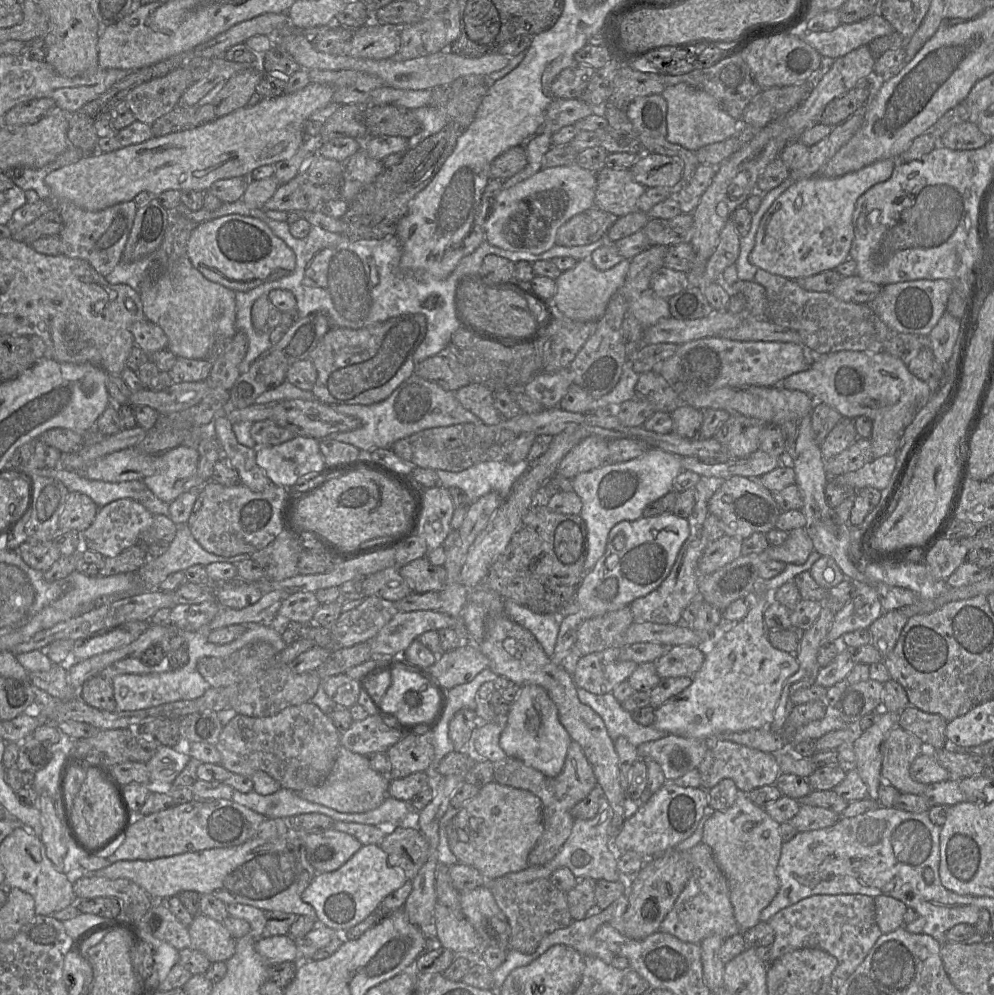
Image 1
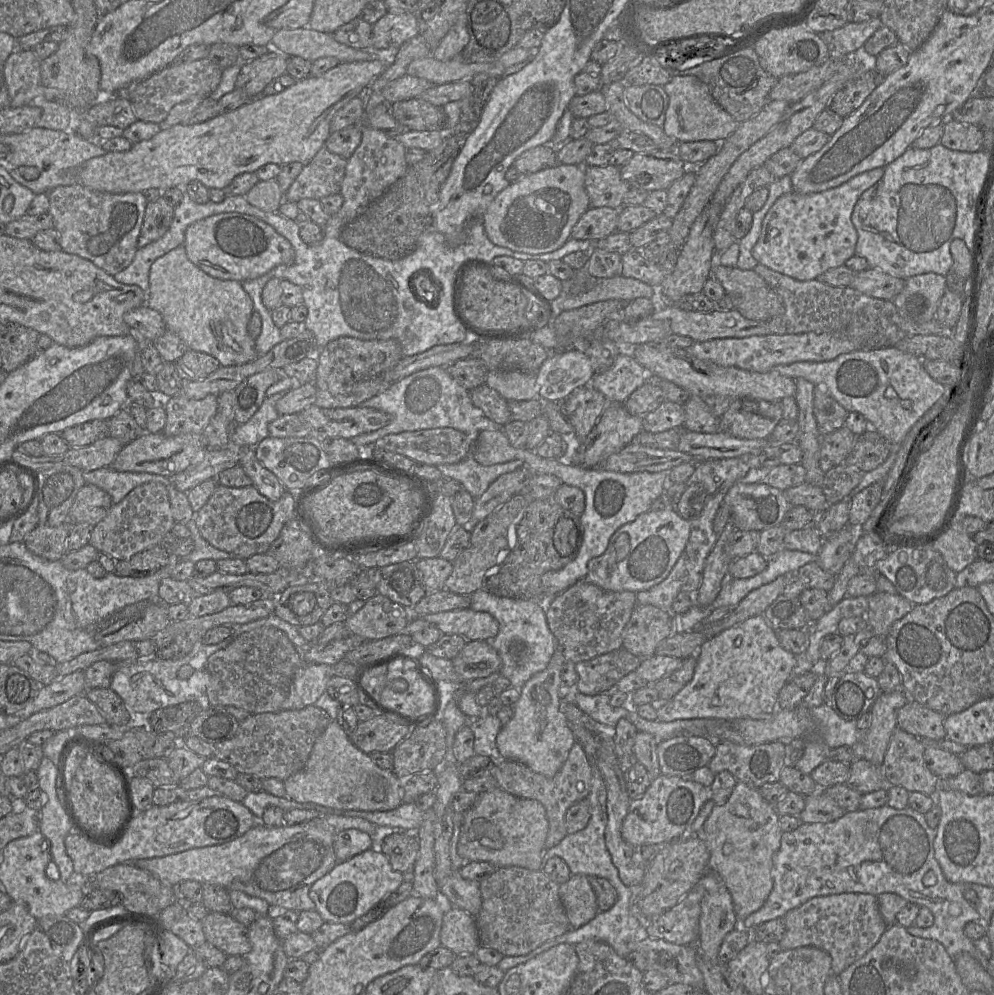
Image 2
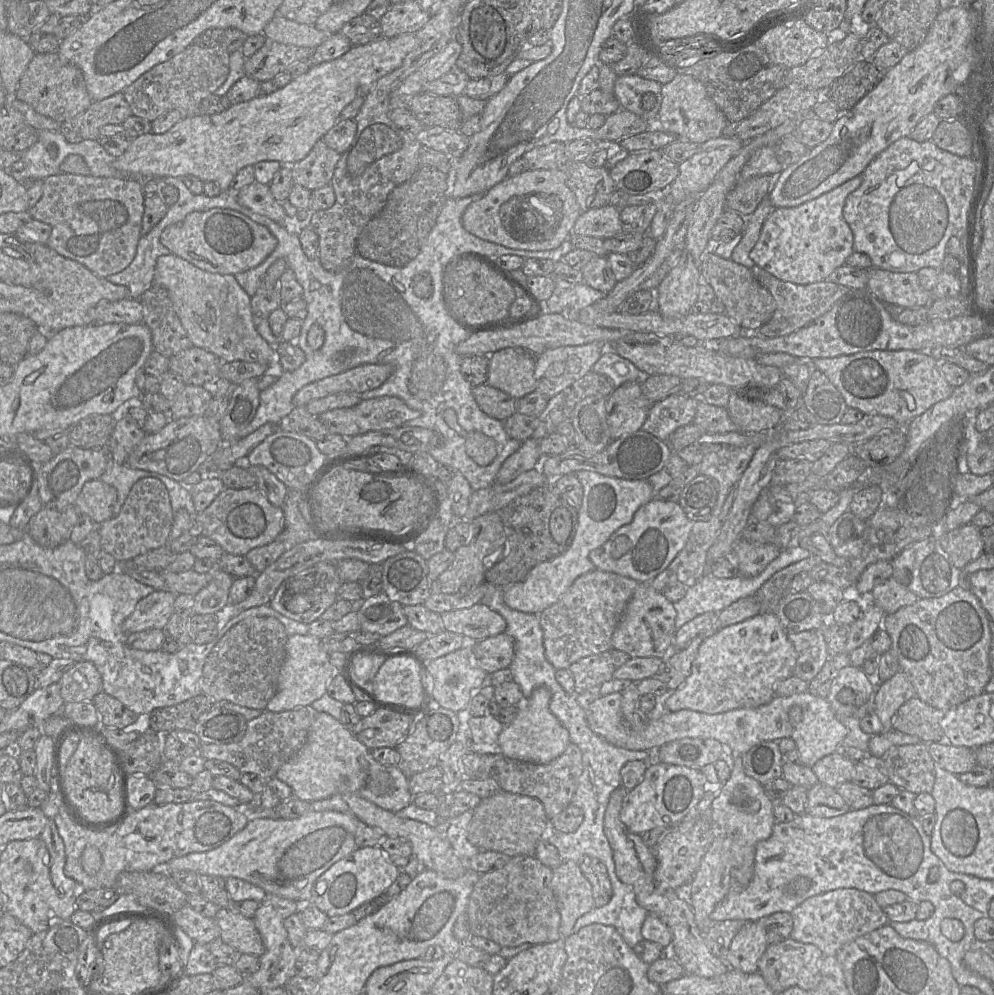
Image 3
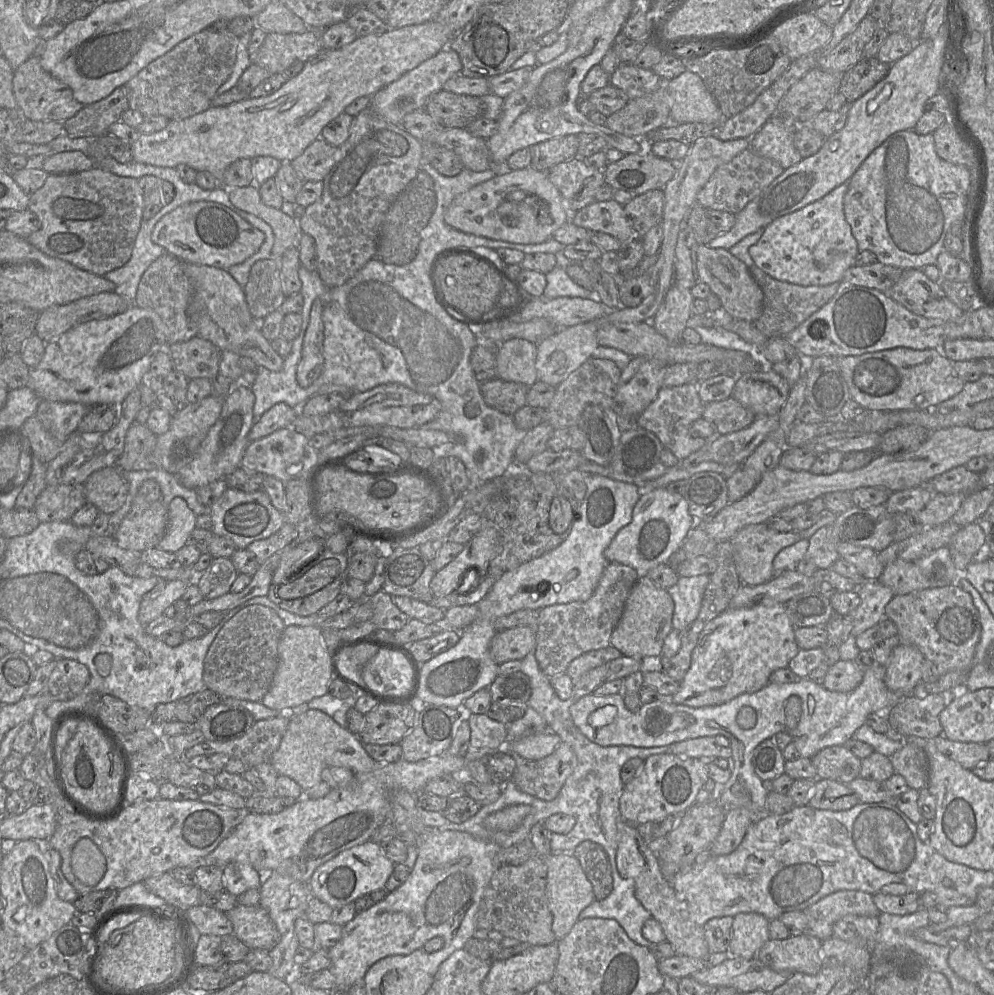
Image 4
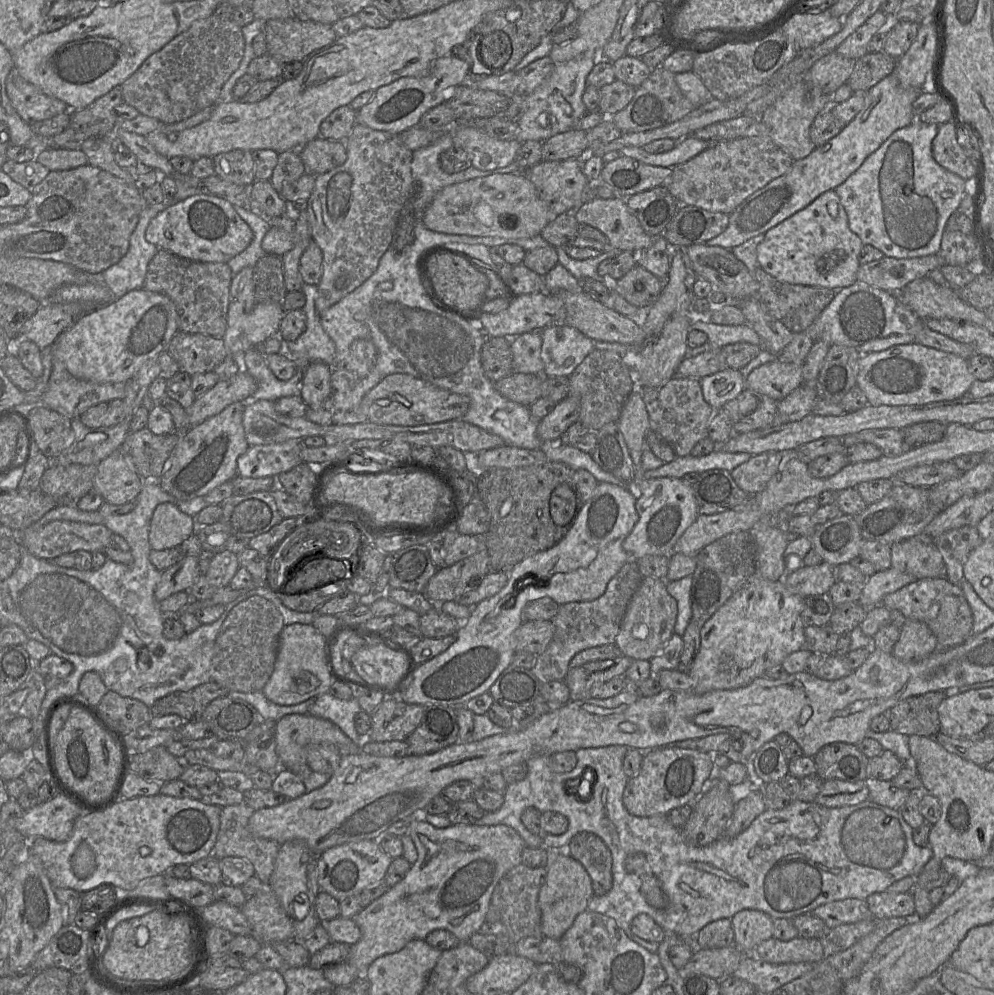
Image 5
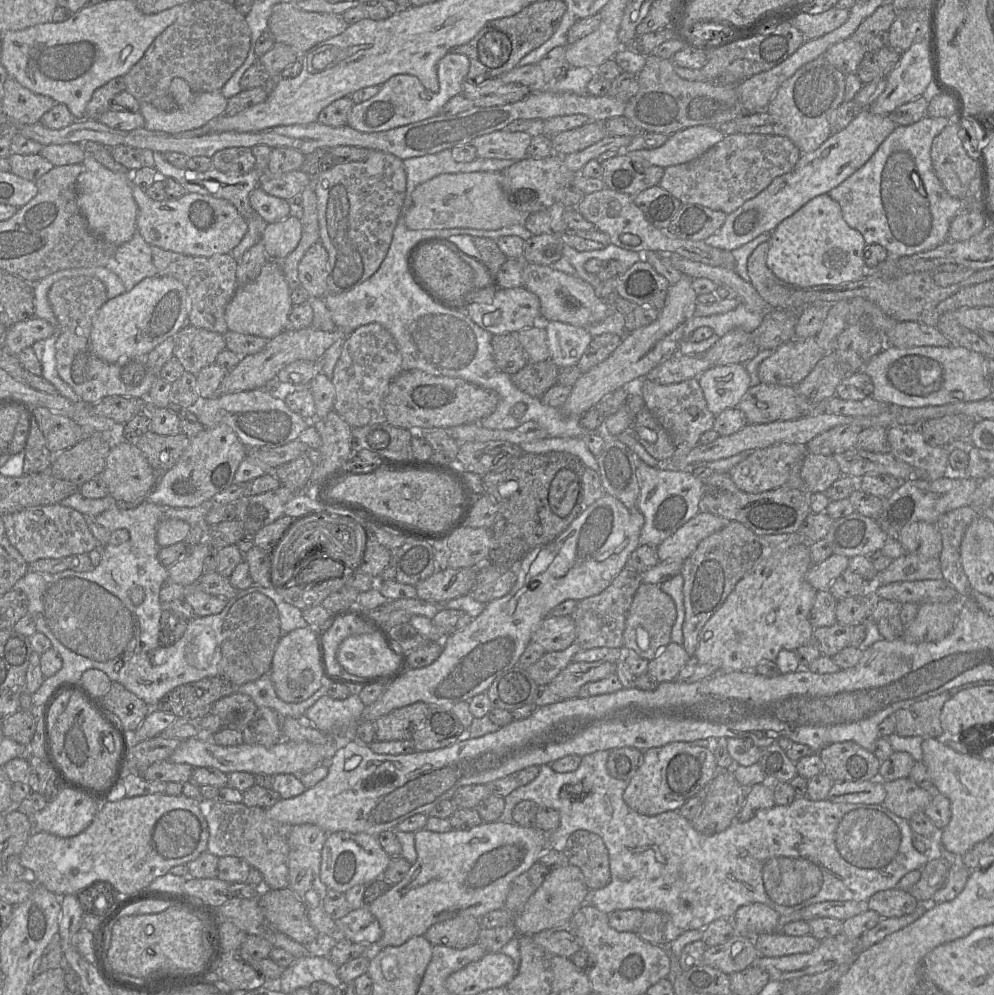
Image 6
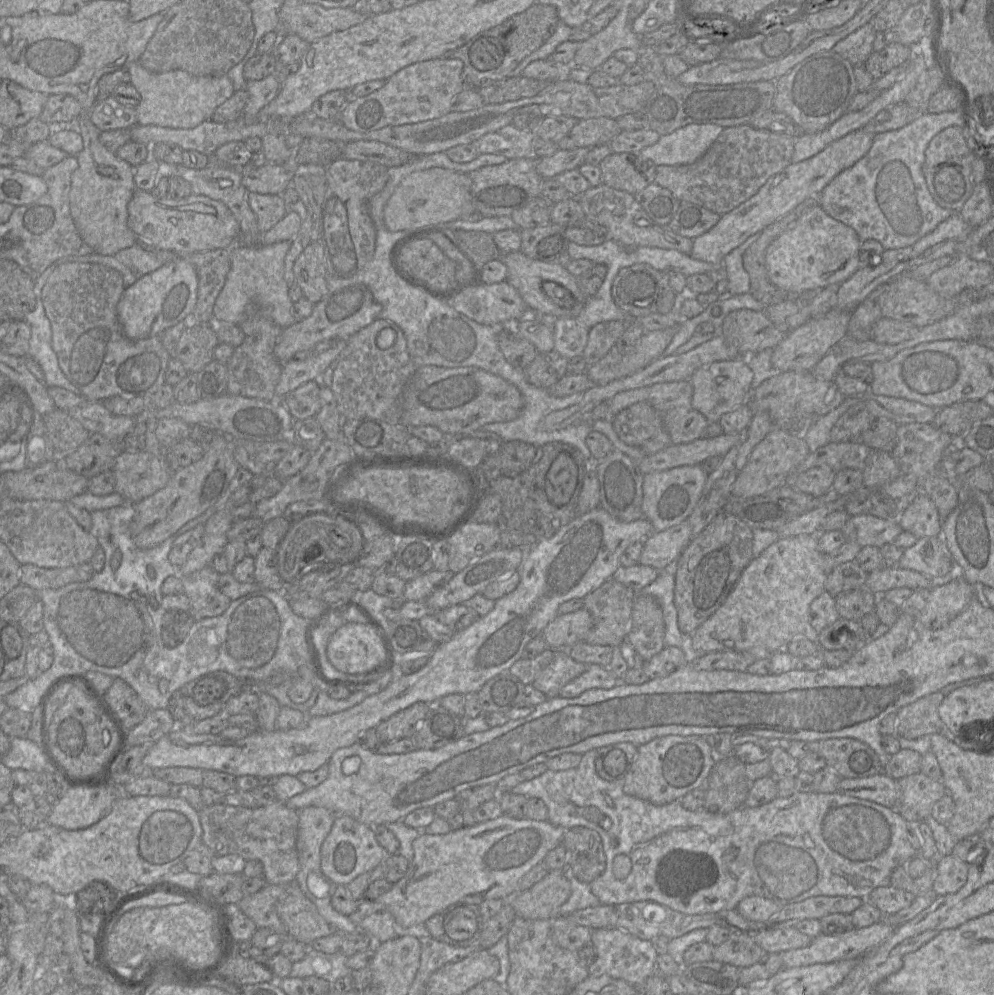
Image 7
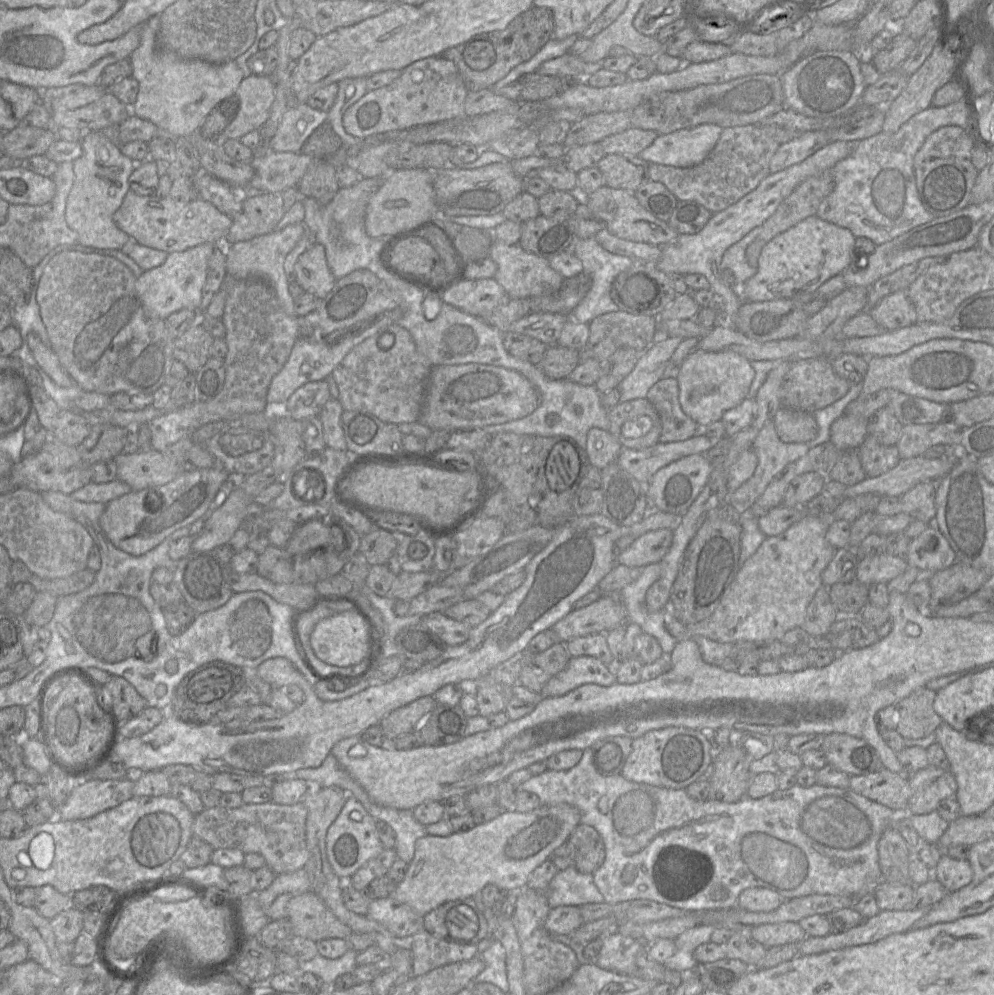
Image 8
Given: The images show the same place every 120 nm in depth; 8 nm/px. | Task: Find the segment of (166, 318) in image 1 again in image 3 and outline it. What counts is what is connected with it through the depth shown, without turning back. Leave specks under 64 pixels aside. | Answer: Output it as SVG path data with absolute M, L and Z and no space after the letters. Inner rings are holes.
M170 254L157 259L154 284L168 291L193 346L215 354L222 363L245 361L267 366L275 364L276 351L259 334L252 318L251 297L234 275L208 272Z

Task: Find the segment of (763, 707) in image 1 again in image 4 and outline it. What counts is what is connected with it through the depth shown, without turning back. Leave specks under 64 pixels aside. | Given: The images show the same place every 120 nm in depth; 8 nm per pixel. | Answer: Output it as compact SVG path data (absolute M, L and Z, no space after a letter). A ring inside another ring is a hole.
M784 604L728 608L707 623L699 635L690 668L680 682L678 692L667 698L675 704L699 708L721 705L741 694L755 693L765 687L770 675L787 668L800 650Z

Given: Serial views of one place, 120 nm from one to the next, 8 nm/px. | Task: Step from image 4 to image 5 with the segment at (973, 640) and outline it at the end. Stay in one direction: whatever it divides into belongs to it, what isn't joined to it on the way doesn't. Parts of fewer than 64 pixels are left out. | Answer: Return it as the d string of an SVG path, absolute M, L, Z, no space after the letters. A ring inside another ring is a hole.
M924 578L909 583L883 597L881 605L900 611L907 620L925 623L937 638L937 650L945 651L964 643L973 635L973 614L966 597L947 578Z

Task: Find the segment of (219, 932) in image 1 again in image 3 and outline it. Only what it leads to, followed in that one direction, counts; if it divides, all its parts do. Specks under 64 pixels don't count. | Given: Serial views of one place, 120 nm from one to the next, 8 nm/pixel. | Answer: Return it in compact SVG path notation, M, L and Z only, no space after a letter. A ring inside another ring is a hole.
M222 908L214 917L223 942L241 954L261 956L265 951L253 918L246 918L232 908Z

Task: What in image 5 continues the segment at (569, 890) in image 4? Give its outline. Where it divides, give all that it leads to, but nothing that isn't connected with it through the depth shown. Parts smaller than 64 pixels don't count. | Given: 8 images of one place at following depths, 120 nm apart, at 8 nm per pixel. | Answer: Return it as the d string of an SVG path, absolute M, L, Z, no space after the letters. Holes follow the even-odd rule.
M558 851L546 869L546 880L538 895L538 905L541 910L541 933L544 937L559 940L577 915L587 909L587 903L594 893L591 879L584 867L566 851Z

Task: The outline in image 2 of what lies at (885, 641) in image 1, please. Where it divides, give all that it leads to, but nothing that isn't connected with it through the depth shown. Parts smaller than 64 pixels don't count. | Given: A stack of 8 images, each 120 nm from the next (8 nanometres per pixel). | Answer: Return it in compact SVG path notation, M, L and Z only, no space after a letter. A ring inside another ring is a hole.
M877 591L869 597L869 609L866 615L871 631L886 637L894 622L913 609L914 604L900 594Z

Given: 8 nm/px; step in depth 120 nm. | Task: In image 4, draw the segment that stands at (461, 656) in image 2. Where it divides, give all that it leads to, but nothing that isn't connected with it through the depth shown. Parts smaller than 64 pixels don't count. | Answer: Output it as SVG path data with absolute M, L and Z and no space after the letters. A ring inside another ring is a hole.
M529 625L497 631L489 644L489 654L497 664L522 660L536 646L535 628Z

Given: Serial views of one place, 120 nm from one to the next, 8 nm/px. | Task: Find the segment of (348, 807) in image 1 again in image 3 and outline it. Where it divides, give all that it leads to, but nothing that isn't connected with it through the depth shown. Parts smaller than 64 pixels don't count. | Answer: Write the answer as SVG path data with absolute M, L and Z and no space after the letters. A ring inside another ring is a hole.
M319 712L297 754L284 763L275 777L291 787L293 796L303 801L323 800L335 794L354 793L377 806L398 812L413 802L409 777L397 766L376 761L353 732L333 716Z

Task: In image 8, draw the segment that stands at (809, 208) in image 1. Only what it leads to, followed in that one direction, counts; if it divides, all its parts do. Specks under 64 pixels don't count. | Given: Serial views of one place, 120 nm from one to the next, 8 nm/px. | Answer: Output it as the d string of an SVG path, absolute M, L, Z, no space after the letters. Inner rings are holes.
M809 216L763 247L757 272L740 287L741 294L747 301L762 302L814 292L831 277L843 274L854 259L855 240L849 229Z

